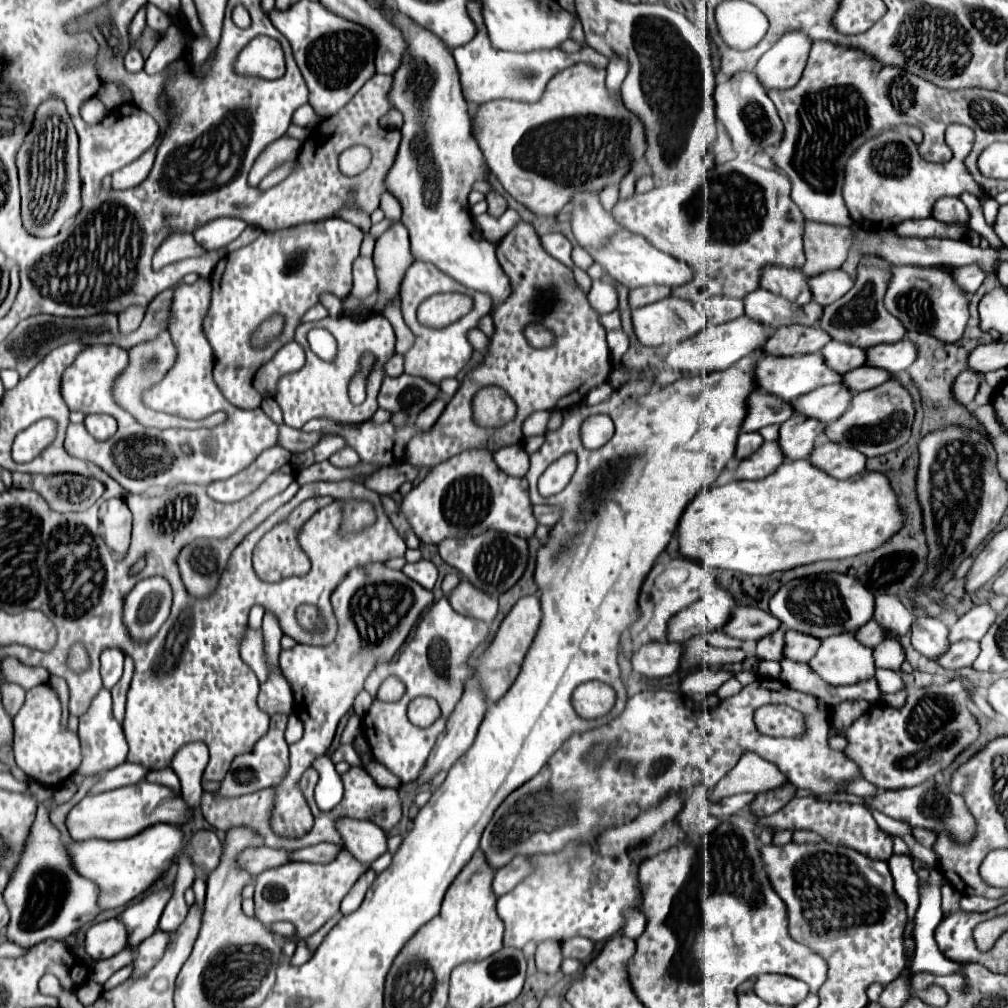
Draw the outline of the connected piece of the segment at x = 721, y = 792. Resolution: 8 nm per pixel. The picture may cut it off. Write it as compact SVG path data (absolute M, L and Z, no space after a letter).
M753 752L743 754L739 764L711 790L709 800L719 802L721 798L739 794L739 792L769 792L781 788L787 782L785 774L779 768Z

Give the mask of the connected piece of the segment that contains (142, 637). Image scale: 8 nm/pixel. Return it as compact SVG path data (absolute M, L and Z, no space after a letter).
M165 578L141 580L125 598L123 624L135 642L149 642L167 620L171 586Z

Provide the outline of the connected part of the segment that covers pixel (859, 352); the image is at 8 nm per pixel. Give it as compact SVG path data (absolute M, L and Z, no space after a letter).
M829 342L821 350L821 356L825 356L825 364L833 368L835 372L849 372L853 368L859 368L865 364L865 350L851 346L851 344L841 344L841 342Z

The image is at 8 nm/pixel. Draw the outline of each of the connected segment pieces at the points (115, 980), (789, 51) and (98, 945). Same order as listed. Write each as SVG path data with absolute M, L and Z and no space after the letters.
M125 966L125 968L121 968L119 972L115 972L115 974L105 982L105 990L107 990L107 988L115 988L115 986L119 986L121 982L125 982L125 980L131 976L131 972L133 972L133 966Z
M801 32L785 34L755 66L755 74L765 90L793 88L807 64L811 42Z
M109 918L105 922L97 922L87 930L85 948L93 960L111 958L125 948L125 940L129 932L125 932L125 924L119 918Z

